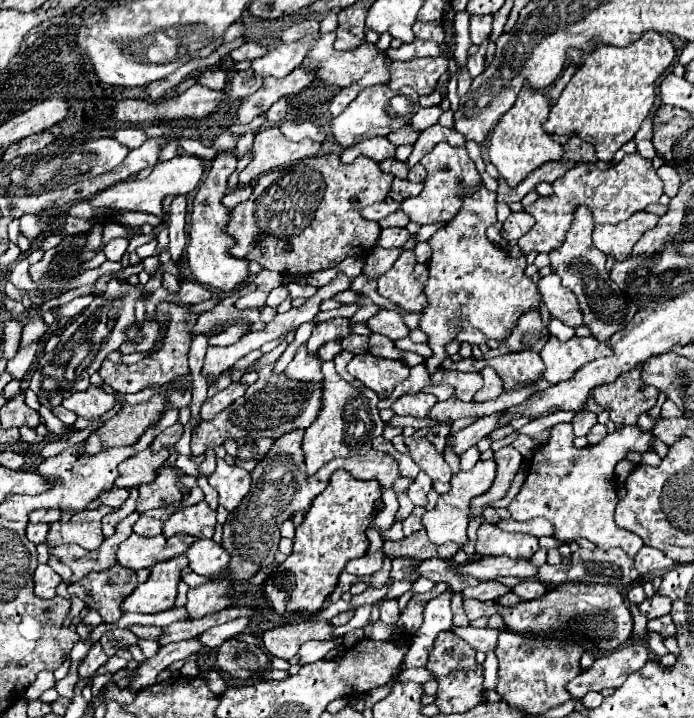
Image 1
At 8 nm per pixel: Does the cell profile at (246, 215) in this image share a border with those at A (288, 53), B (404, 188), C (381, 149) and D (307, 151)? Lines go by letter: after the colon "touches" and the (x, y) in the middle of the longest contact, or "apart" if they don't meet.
A: apart
B: touches (390, 189)
C: touches (358, 157)
D: touches (285, 167)

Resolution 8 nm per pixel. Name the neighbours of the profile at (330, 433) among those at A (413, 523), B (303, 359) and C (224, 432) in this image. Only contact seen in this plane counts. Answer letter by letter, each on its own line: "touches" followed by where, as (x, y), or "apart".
A: apart
B: touches (321, 372)
C: touches (319, 410)

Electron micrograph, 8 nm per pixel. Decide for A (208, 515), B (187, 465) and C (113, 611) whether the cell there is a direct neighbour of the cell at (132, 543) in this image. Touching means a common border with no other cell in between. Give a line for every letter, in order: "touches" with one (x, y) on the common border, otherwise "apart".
A: touches (179, 533)
B: apart
C: touches (129, 568)

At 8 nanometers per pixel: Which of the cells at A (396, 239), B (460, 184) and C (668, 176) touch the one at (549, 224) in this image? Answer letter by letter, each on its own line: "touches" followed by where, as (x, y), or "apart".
A: apart
B: apart
C: touches (659, 179)

